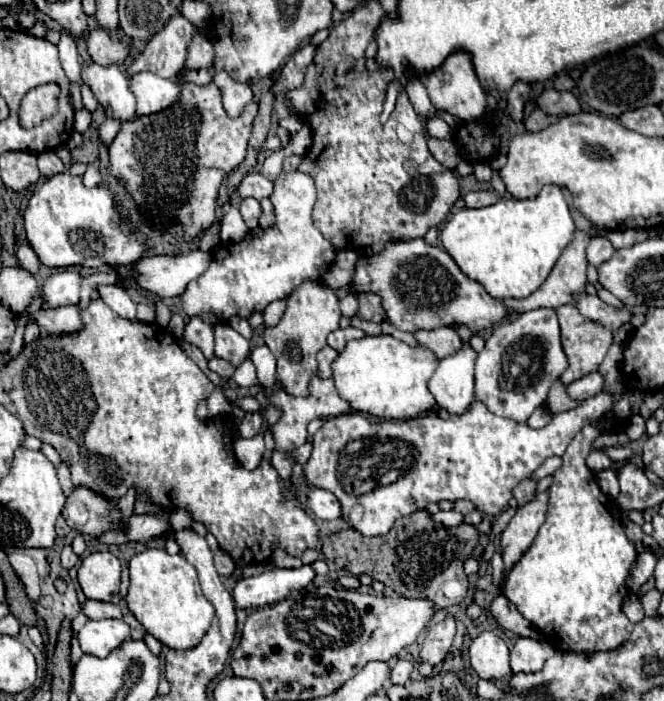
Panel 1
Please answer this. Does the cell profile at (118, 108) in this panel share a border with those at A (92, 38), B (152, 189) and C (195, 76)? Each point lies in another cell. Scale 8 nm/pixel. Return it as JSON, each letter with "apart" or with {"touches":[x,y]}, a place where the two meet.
{"A":{"touches":[105,66]},"B":{"touches":[131,121]},"C":"apart"}

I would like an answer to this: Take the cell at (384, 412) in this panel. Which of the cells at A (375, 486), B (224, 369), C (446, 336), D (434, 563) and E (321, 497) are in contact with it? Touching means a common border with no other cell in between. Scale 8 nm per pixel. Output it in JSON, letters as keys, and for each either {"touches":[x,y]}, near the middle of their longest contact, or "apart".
{"A":{"touches":[389,419]},"B":"apart","C":{"touches":[430,350]},"D":"apart","E":"apart"}

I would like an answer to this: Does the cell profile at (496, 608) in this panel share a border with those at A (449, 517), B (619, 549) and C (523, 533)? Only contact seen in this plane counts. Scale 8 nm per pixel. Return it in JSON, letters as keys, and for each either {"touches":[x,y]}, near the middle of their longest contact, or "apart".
{"A":"apart","B":{"touches":[522,615]},"C":"apart"}

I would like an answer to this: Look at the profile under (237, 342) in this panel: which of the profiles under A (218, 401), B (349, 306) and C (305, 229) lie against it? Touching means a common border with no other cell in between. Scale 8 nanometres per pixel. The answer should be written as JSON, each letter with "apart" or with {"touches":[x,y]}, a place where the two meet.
{"A":"apart","B":"apart","C":{"touches":[220,322]}}

